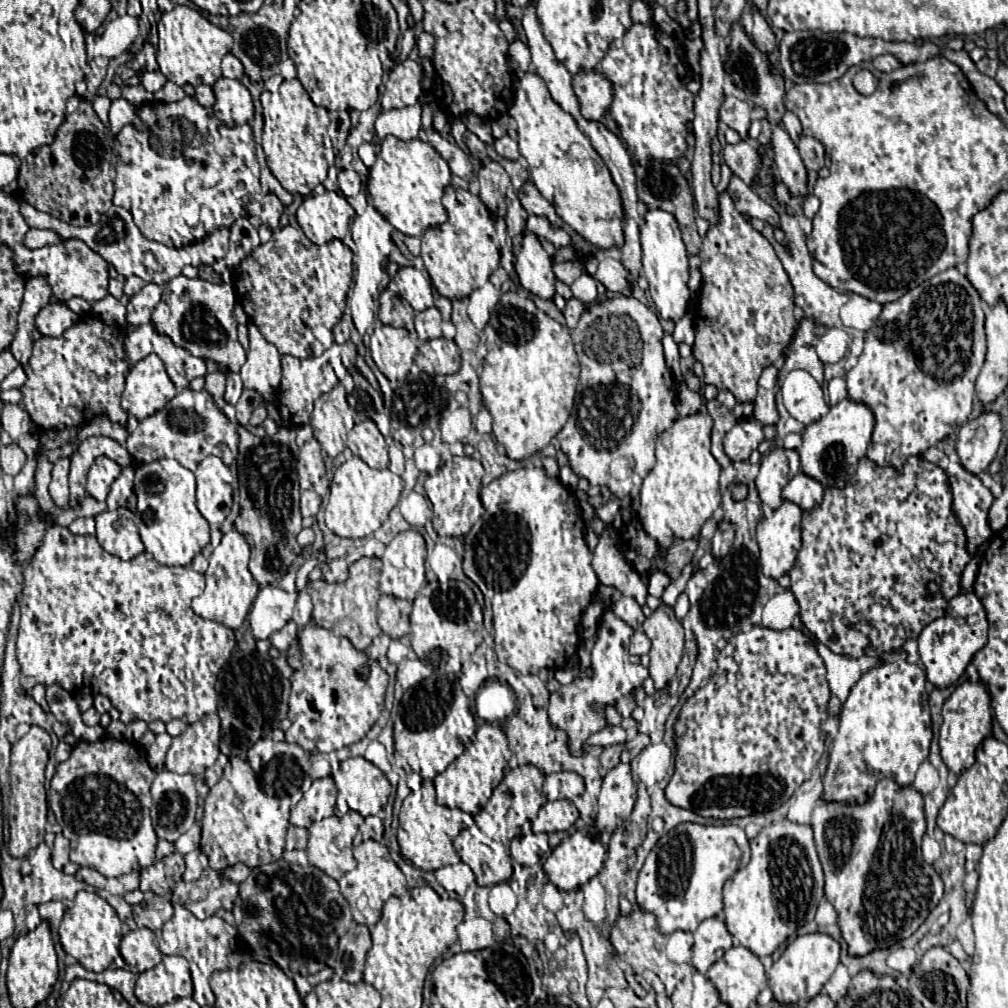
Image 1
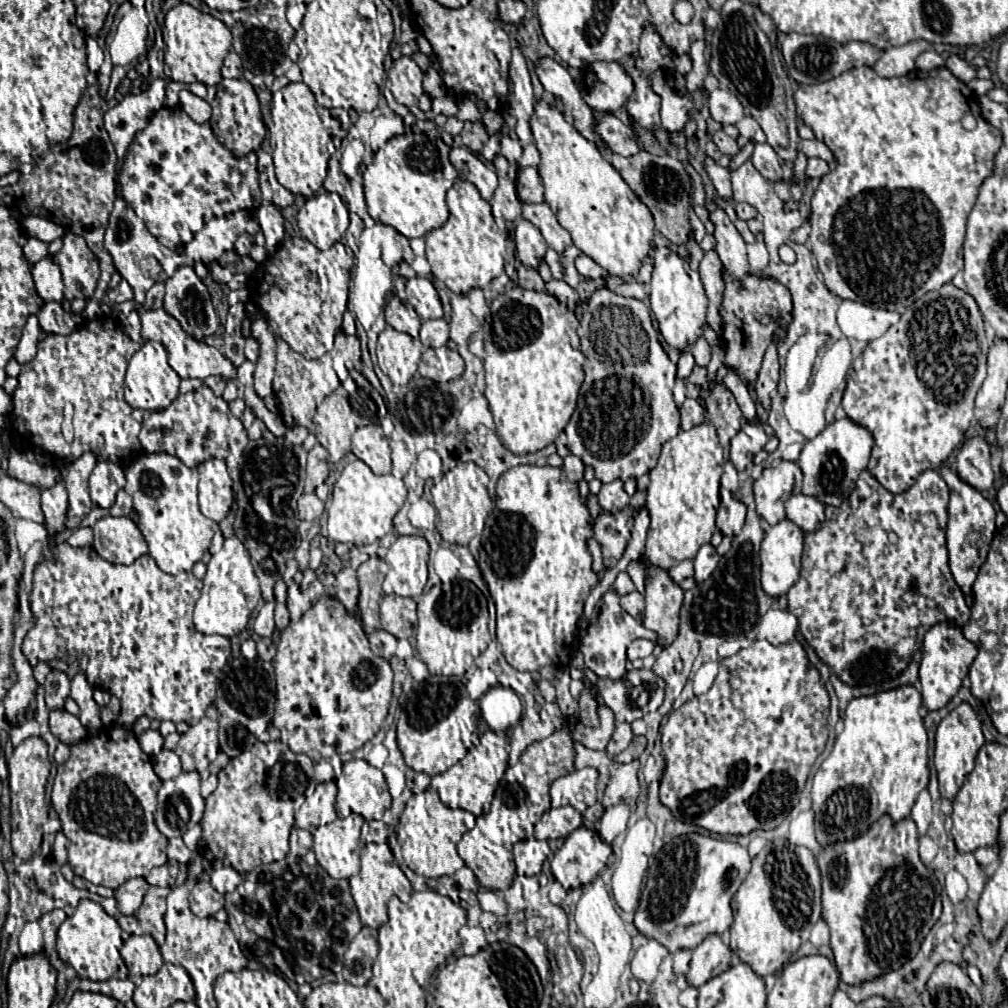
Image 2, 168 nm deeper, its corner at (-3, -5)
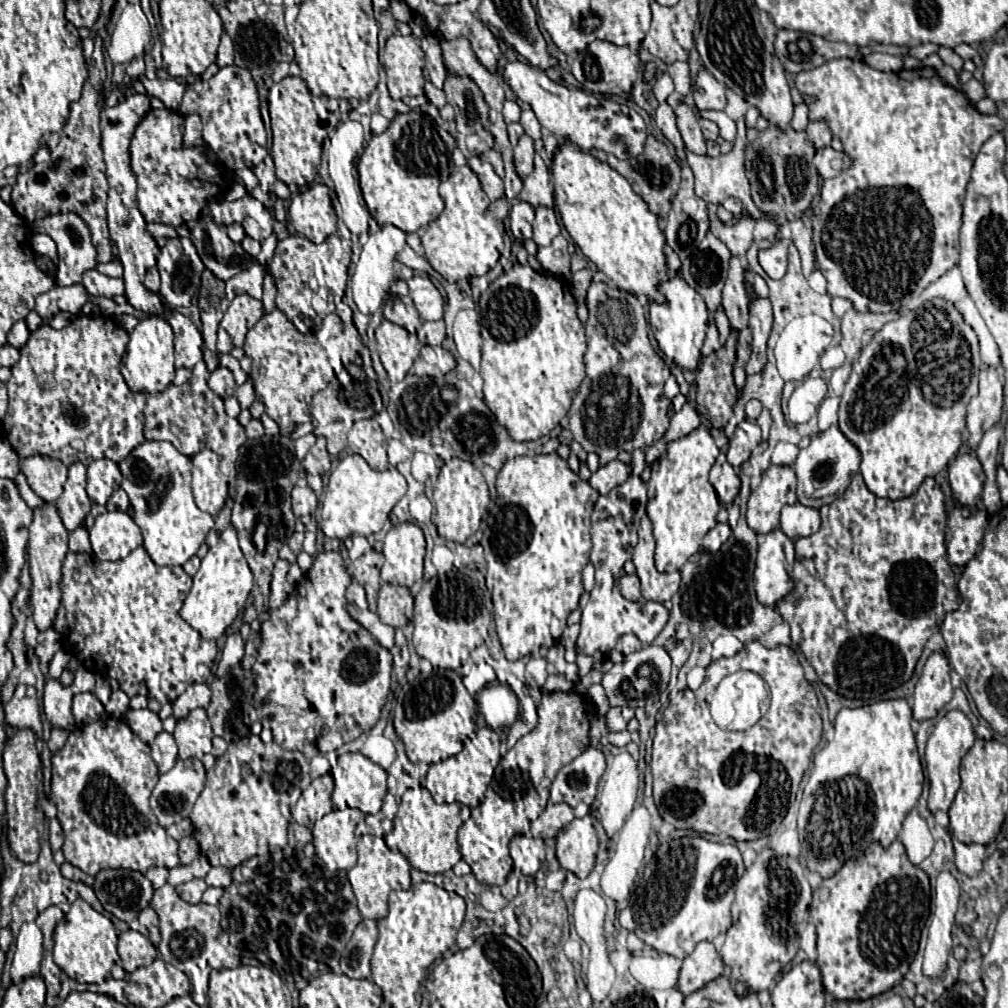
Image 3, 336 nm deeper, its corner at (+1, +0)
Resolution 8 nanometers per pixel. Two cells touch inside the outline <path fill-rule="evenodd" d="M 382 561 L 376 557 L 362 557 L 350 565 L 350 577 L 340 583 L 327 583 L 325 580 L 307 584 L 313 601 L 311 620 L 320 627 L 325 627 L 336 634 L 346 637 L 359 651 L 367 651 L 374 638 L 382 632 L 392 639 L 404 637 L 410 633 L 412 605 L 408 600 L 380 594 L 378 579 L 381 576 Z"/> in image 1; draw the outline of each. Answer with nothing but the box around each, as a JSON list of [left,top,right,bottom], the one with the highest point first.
[[307,557,382,651],[377,594,412,637]]

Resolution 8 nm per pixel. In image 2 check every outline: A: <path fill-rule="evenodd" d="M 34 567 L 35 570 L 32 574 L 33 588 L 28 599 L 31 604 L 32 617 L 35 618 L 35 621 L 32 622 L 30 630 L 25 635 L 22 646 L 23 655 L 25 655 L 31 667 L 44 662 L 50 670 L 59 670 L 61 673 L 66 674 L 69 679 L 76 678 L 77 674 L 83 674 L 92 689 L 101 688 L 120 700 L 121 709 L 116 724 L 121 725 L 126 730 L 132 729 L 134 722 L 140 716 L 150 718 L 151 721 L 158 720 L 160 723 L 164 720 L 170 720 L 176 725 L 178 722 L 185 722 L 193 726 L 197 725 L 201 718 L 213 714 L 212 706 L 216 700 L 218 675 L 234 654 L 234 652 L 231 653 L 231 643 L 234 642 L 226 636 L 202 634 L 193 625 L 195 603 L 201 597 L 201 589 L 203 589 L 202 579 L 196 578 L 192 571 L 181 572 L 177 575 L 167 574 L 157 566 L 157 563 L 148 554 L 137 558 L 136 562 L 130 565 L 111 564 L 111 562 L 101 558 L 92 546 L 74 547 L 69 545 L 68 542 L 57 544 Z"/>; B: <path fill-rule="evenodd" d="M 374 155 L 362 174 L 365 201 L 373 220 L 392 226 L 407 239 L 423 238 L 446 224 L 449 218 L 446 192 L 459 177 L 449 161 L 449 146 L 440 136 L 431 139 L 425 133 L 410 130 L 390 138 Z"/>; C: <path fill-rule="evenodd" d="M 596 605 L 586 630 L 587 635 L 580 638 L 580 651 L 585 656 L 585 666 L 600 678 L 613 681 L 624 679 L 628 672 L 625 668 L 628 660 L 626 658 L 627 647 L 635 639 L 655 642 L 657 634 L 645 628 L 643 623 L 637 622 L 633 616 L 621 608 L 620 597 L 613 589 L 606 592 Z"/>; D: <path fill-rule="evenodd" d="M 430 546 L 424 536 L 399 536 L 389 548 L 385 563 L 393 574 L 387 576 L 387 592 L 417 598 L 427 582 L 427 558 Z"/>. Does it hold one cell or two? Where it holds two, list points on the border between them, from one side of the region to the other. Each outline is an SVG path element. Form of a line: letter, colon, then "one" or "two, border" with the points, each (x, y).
A: one
B: one
C: one
D: one

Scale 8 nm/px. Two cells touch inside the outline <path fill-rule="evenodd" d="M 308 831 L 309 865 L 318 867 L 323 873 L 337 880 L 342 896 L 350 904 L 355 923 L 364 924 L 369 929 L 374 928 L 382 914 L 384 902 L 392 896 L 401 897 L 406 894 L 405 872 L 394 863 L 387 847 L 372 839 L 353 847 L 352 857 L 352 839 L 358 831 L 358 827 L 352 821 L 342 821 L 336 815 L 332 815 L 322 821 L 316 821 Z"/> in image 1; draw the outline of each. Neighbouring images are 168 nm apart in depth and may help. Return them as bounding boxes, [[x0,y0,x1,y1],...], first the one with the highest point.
[[308,815,358,880],[337,839,407,929]]

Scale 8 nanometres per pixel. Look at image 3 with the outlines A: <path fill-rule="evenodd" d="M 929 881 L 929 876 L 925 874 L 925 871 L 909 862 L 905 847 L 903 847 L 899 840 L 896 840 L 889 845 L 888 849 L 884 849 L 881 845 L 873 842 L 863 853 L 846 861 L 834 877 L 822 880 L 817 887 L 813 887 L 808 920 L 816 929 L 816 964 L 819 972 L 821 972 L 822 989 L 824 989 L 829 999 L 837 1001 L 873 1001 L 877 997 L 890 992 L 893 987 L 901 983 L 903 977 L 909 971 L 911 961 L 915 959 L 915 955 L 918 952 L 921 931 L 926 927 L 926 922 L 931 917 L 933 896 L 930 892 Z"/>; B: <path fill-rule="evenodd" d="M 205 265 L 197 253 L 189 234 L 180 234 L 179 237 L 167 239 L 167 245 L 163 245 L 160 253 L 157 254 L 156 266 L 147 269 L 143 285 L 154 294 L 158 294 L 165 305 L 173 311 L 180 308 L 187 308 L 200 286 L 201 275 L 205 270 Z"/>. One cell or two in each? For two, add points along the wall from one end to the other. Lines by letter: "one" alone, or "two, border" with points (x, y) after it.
A: one
B: two, border (156, 265), (160, 281), (158, 293)

